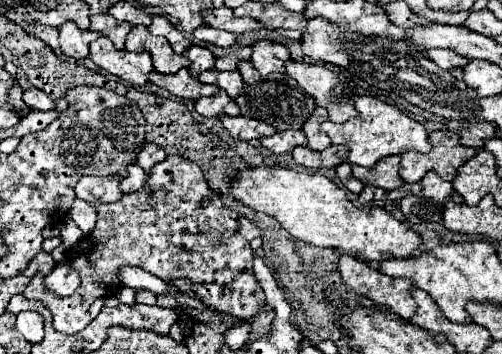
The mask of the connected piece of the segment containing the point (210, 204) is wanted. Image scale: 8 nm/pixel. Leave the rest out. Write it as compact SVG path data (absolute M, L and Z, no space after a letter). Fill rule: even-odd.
M168 157L162 163L156 163L150 171L150 179L146 187L136 193L122 195L116 203L96 203L98 223L94 233L84 237L70 253L68 261L80 273L80 287L70 297L54 297L46 295L42 301L54 315L54 329L60 333L80 333L86 327L86 311L98 297L110 297L120 289L118 269L122 265L152 269L156 277L162 281L174 281L180 277L188 277L194 283L194 293L200 301L214 311L228 313L234 317L252 317L264 305L264 293L258 285L252 269L254 253L250 249L250 241L260 235L260 229L252 225L244 215L228 209L218 193L214 193L196 163L184 157Z

